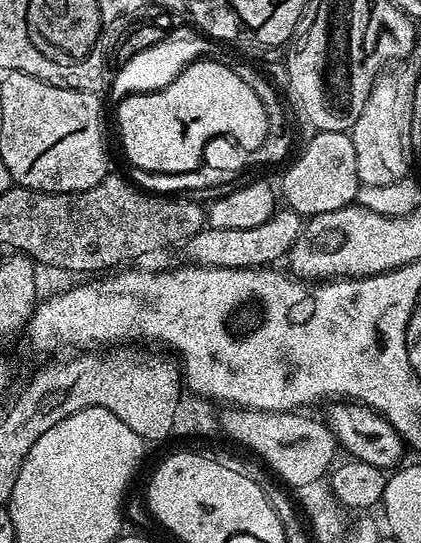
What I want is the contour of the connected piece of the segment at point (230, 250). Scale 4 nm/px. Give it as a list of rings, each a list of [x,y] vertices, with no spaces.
[[[288,209],[274,210],[273,216],[263,225],[251,229],[215,229],[209,227],[188,240],[189,255],[199,267],[264,267],[268,268],[276,259],[284,260],[297,238],[301,235],[302,216]]]

